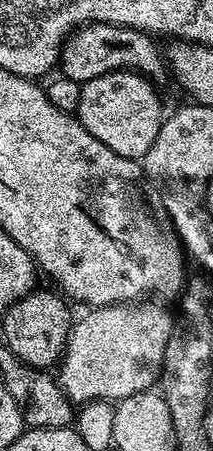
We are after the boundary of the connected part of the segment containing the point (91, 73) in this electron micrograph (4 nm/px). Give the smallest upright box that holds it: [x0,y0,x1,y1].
[59,24,167,85]

